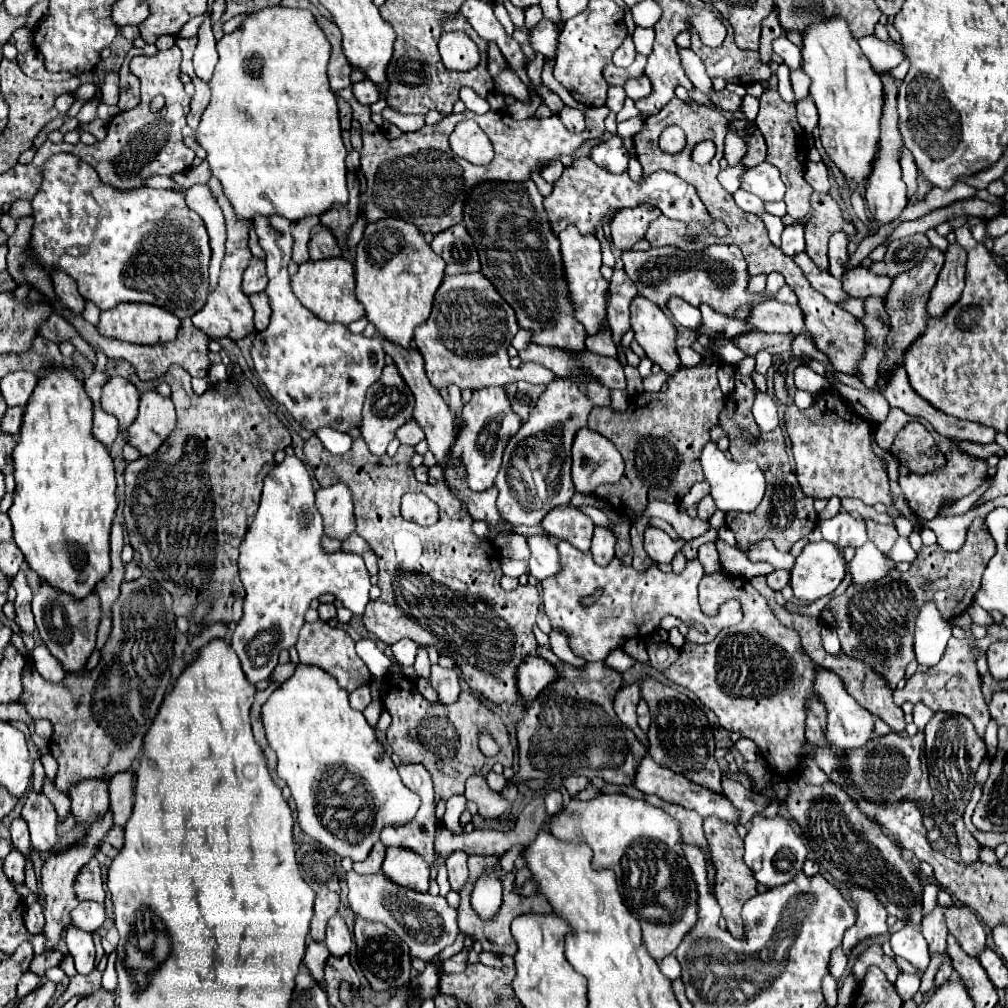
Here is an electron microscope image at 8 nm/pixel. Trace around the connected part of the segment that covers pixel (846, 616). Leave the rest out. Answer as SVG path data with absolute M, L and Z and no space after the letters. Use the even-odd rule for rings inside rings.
M975 519L967 529L967 543L959 551L949 553L939 545L923 547L909 571L891 571L881 581L849 585L843 595L835 597L821 611L819 619L829 627L833 625L845 655L861 659L863 663L871 663L871 667L887 681L887 685L895 689L899 679L905 675L907 663L915 659L913 637L919 607L933 601L943 619L949 621L955 615L961 615L971 605L973 595L979 589L981 575L993 555L995 541L987 533L985 525Z

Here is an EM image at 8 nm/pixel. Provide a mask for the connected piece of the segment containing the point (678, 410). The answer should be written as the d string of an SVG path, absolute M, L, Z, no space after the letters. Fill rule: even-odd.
M715 355L705 357L697 367L681 369L669 379L669 389L665 393L639 393L629 399L629 407L621 413L613 413L611 407L597 407L589 415L587 427L593 431L599 431L603 437L613 441L613 445L619 449L619 453L625 459L625 473L623 477L613 485L599 485L595 489L595 497L605 499L609 507L615 513L623 513L631 519L641 517L647 505L655 499L661 499L665 503L677 503L693 483L703 481L703 471L699 465L699 453L709 443L709 427L717 425L717 415L721 413L721 407L725 407L725 395L719 389L717 383L717 371L719 361Z

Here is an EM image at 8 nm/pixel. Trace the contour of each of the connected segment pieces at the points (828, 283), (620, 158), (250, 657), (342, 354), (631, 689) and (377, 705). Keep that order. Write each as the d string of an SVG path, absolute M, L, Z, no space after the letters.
M799 253L793 257L795 263L801 267L801 271L805 273L805 277L809 279L809 283L813 285L813 289L817 289L821 295L827 297L827 301L835 303L835 305L845 305L849 295L843 291L841 281L837 281L829 271L821 271L805 253Z
M611 137L609 141L603 141L595 147L591 147L589 157L603 169L611 171L611 173L621 173L627 169L627 161L629 161L629 153L623 145L623 141L619 137Z
M295 455L285 457L283 463L279 463L265 475L259 511L255 513L255 519L249 525L247 535L239 547L241 551L239 573L241 573L241 583L247 591L247 597L245 597L243 617L231 635L231 645L235 653L239 655L241 667L251 683L267 679L277 665L279 653L283 649L291 649L297 643L297 633L305 623L303 615L311 607L311 601L319 599L319 595L333 593L355 615L363 615L365 605L369 603L369 589L371 589L369 577L371 575L365 569L363 557L351 551L343 551L343 549L327 553L321 545L321 537L323 537L323 519L315 507L315 493L313 493L307 467Z
M255 215L251 223L267 255L269 285L265 293L273 309L269 327L257 333L253 341L251 357L255 371L269 393L303 429L317 433L321 427L331 427L349 433L361 425L365 393L381 377L385 367L383 343L377 335L367 339L363 335L353 335L341 323L321 321L293 295L287 273L293 245L289 219L281 219L281 215Z
M637 683L627 685L627 687L621 687L617 691L617 695L615 695L615 713L645 743L647 739L645 739L645 733L637 727L637 713L635 713L635 707L637 707L639 699L641 699L641 695L639 695L639 685Z
M372 701L363 711L367 722L371 727L375 728L382 712L381 701Z

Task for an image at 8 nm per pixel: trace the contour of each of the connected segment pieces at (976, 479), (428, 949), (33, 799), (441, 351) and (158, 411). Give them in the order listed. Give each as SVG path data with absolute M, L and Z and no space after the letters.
M925 421L927 431L933 435L937 447L941 449L941 453L947 457L947 467L943 467L943 471L935 471L931 475L915 475L907 469L901 469L901 479L899 479L899 487L911 507L911 511L923 519L933 519L939 513L939 507L943 507L945 503L953 503L959 501L967 495L971 495L973 491L977 491L985 481L987 481L987 461L975 455L969 455L965 451L959 449L959 441L957 439L949 439L939 435L929 421Z
M355 871L347 873L347 885L349 885L349 905L353 913L369 919L385 923L389 929L393 929L411 949L411 957L423 959L425 963L431 961L441 949L451 945L455 937L459 935L457 927L457 909L449 907L445 897L429 895L429 893L417 893L409 891L405 887L397 887L393 883L387 883L385 875L381 871L377 875L357 875Z
M29 791L21 817L29 825L33 849L41 853L53 853L57 845L57 813L51 801L39 791Z
M483 273L445 277L437 289L429 319L415 331L417 349L425 359L431 385L441 389L453 383L459 389L481 389L513 381L527 381L533 385L551 383L555 373L547 367L541 367L541 371L519 371L509 365L507 347L519 329L513 307L509 307Z
M147 391L141 395L139 415L127 431L127 443L141 455L153 455L173 427L175 409L171 399L165 399L155 391Z

